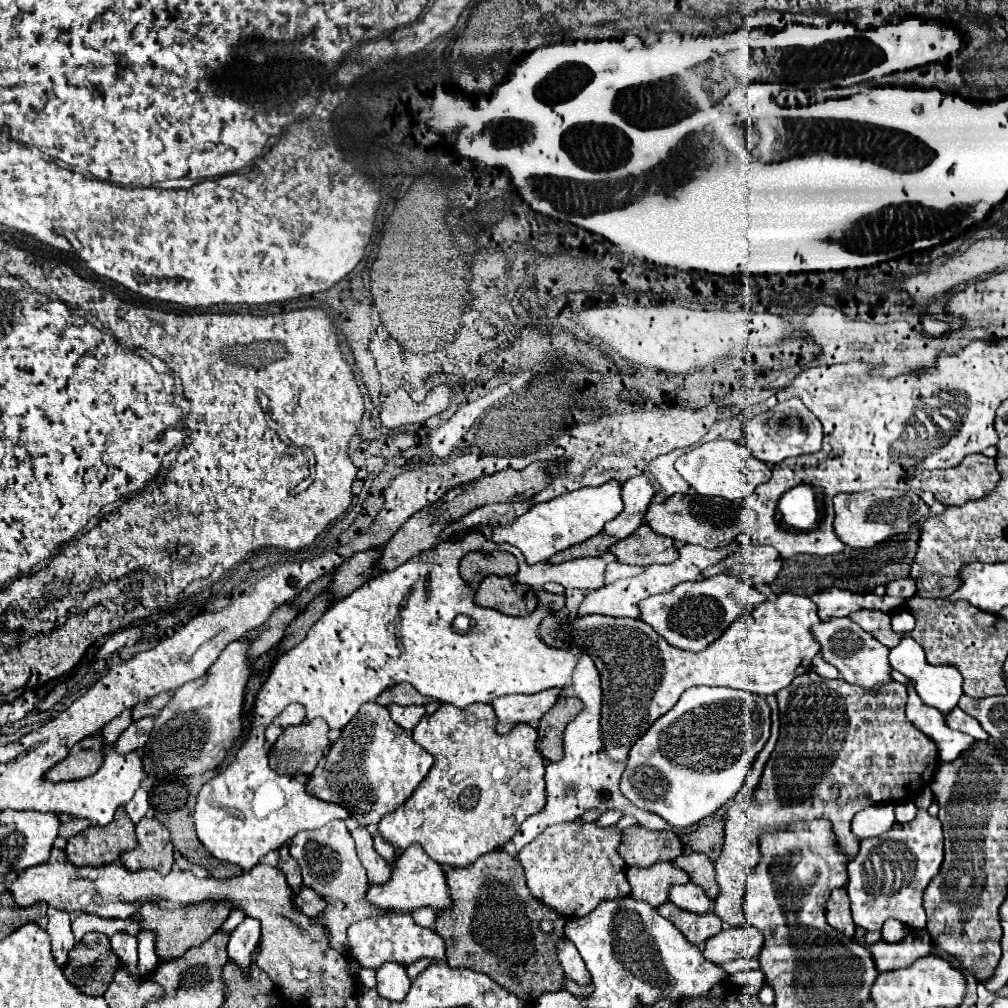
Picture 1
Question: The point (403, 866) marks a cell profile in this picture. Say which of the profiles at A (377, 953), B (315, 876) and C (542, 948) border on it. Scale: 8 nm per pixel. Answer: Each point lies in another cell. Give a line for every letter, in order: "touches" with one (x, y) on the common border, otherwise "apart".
A: touches (398, 911)
B: touches (370, 901)
C: touches (448, 891)

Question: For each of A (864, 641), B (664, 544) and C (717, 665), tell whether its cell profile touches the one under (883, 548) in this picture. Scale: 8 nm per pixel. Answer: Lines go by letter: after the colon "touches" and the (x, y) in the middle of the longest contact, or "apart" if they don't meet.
A: apart
B: apart
C: touches (793, 592)

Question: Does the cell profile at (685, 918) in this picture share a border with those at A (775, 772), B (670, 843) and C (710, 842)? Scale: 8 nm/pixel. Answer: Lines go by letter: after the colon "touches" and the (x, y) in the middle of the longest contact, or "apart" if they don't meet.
A: touches (719, 918)
B: apart
C: apart

